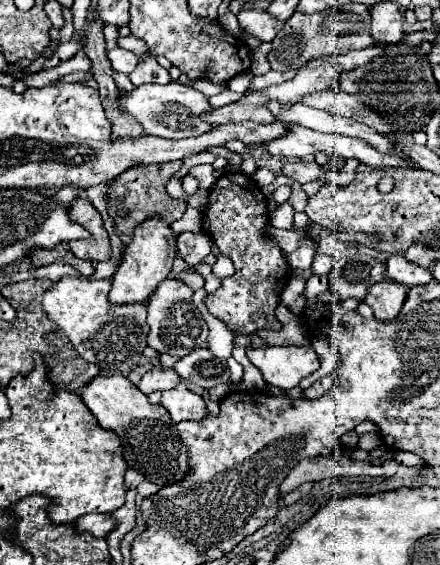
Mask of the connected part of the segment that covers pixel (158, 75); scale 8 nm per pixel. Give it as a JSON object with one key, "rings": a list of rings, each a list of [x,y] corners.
{"rings":[[[148,55],[146,59],[142,59],[138,63],[138,67],[130,73],[130,81],[138,87],[138,85],[146,85],[146,83],[168,83],[170,75],[164,67],[160,67],[152,55]]]}

